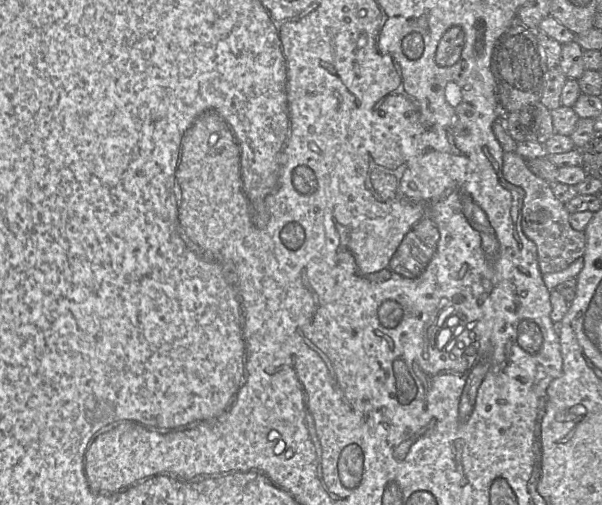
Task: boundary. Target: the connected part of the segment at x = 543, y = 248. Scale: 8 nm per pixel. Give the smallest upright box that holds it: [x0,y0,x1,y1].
[502,152,585,275]

